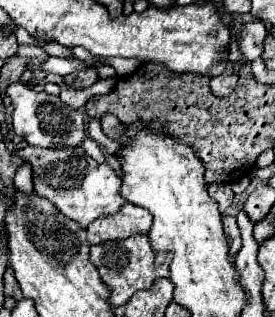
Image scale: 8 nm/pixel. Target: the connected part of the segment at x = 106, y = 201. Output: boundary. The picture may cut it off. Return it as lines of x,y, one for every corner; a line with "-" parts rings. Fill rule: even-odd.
24,146
16,150
20,158
30,162
34,176
34,190
58,206
62,214
78,222
82,228
88,228
90,222
102,216
116,214
124,198
120,196
120,178
108,164
98,164
82,148
66,150
40,150
34,146

